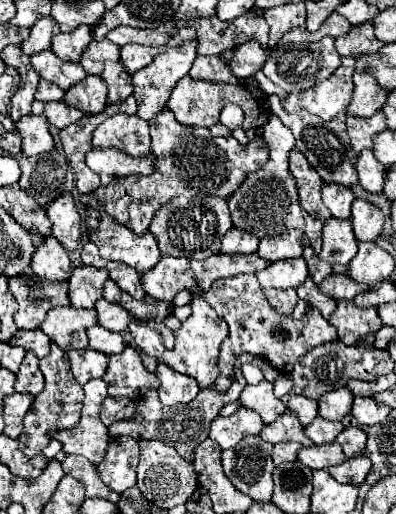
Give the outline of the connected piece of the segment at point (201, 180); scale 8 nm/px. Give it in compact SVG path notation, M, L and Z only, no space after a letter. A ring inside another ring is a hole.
M169 109L159 111L151 121L151 151L155 153L155 173L149 177L115 177L108 185L101 185L95 193L83 195L79 201L101 213L111 215L117 223L127 225L133 233L147 231L153 213L177 195L191 195L191 199L223 197L227 199L239 189L247 173L259 169L267 159L263 137L253 139L249 145L241 145L235 137L213 137L205 127L181 125ZM191 167L191 171L189 171Z

